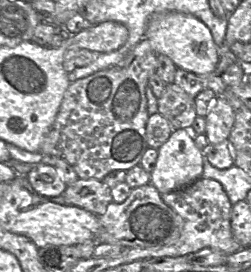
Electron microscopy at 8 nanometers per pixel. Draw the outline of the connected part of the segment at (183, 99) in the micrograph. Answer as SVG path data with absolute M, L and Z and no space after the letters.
M175 82L165 86L157 105L173 129L190 128L197 117L194 99Z

